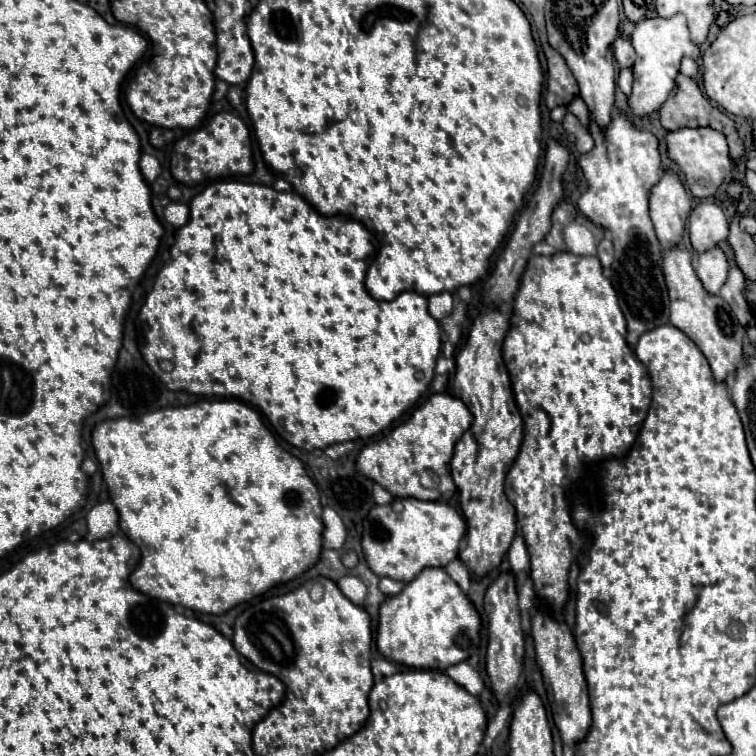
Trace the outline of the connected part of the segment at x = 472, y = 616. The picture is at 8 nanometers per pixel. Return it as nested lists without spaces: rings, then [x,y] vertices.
[[[425,568],[397,596],[381,604],[377,648],[391,662],[423,670],[445,670],[469,658],[469,650],[481,642],[479,630],[481,616],[451,576],[443,568]]]

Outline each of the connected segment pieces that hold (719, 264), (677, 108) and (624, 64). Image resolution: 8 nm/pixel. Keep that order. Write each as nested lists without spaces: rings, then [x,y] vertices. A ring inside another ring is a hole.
[[[715,246],[699,254],[697,276],[709,294],[717,294],[721,290],[721,286],[727,280],[727,272],[729,272],[729,260],[723,248]]]
[[[679,74],[679,76],[677,76],[675,90],[671,90],[667,102],[661,106],[659,112],[661,112],[661,124],[663,124],[663,128],[669,130],[669,132],[681,130],[681,128],[703,128],[703,126],[709,126],[709,128],[721,132],[721,134],[727,138],[727,142],[729,142],[729,156],[731,156],[733,166],[739,166],[739,160],[741,160],[743,154],[745,154],[745,146],[743,146],[743,142],[741,142],[741,138],[739,138],[739,134],[737,134],[735,122],[733,122],[727,114],[723,114],[719,108],[715,108],[715,106],[701,94],[701,90],[699,90],[699,86],[697,86],[697,82],[695,82],[693,78],[687,78],[687,76]]]
[[[619,36],[613,42],[613,50],[615,50],[615,58],[617,58],[621,68],[633,68],[633,64],[635,64],[635,50],[633,50],[631,42],[625,40],[625,36]]]

